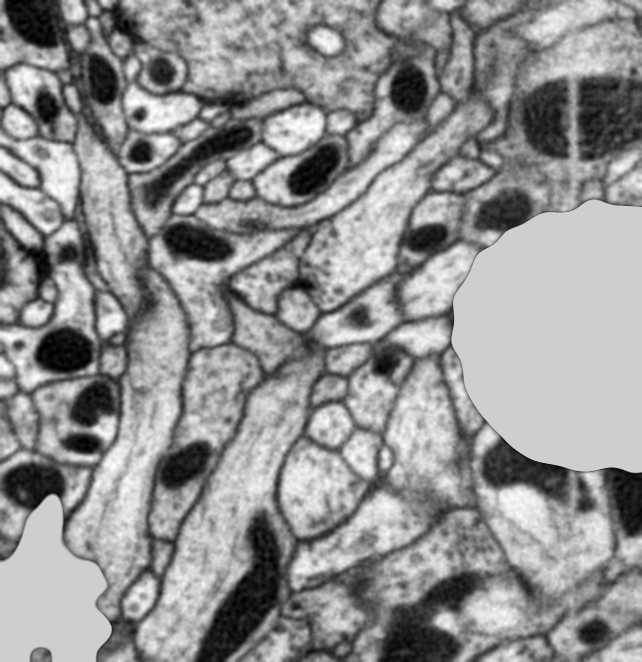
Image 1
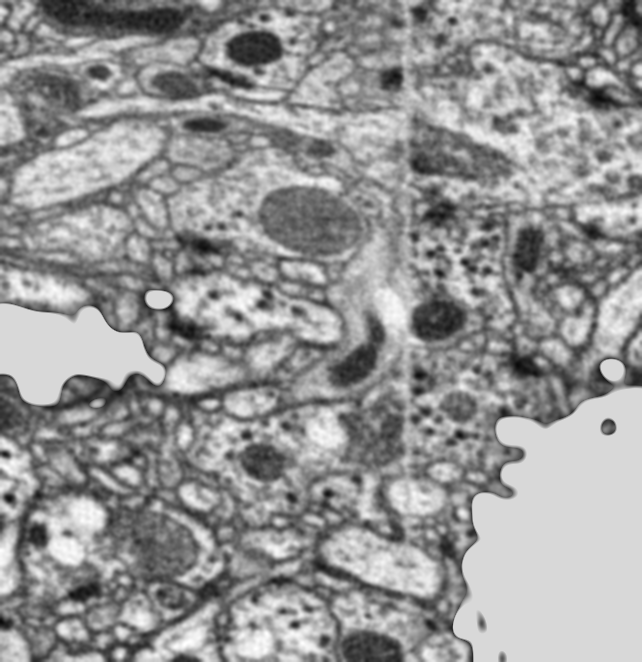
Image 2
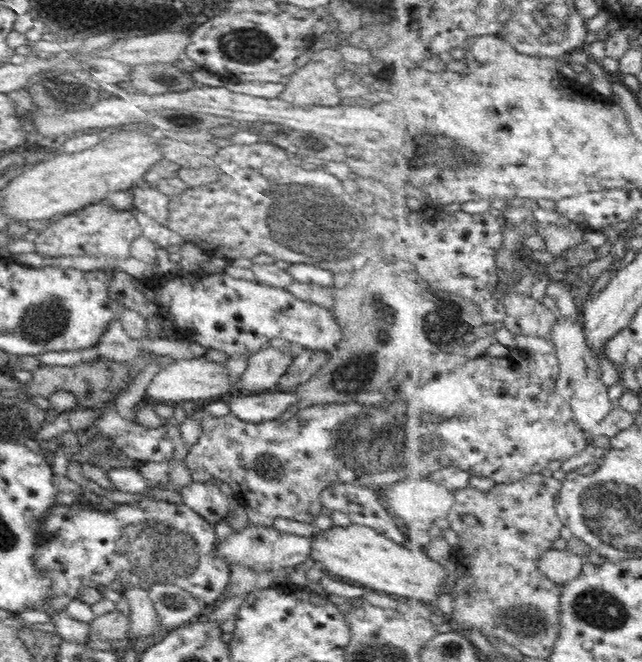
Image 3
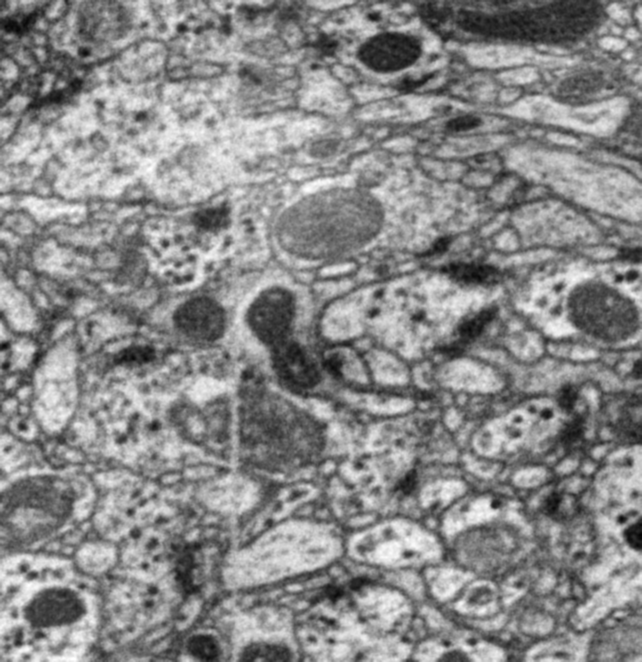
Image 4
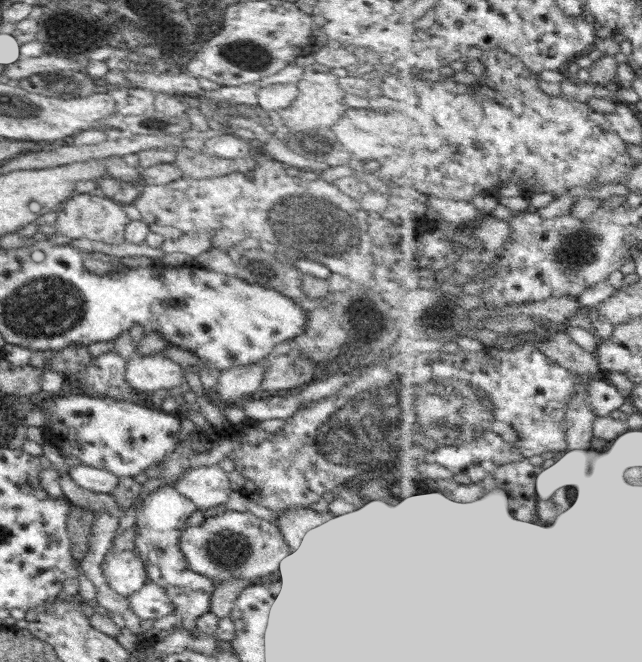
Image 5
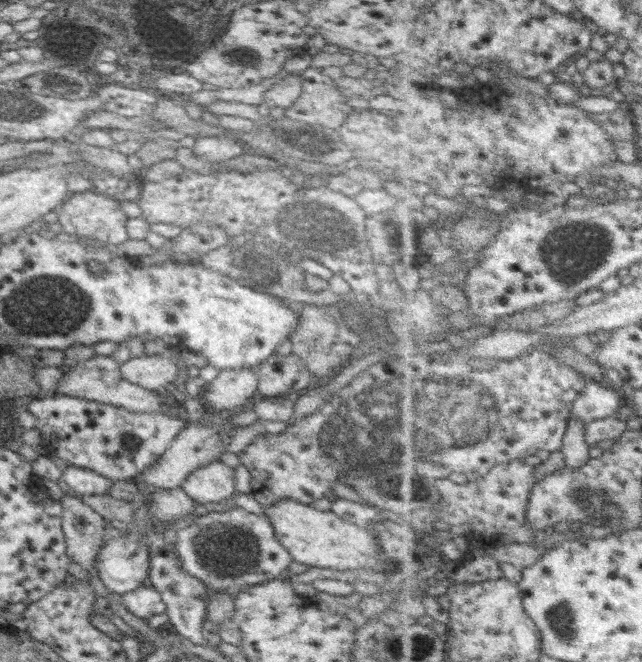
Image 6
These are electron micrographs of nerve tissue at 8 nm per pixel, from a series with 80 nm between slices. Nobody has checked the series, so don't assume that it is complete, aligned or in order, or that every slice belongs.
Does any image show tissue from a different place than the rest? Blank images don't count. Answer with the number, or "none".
1

